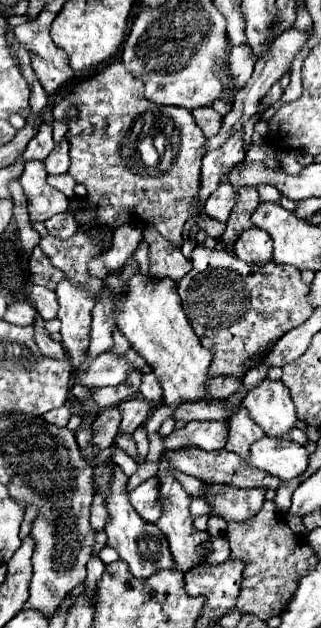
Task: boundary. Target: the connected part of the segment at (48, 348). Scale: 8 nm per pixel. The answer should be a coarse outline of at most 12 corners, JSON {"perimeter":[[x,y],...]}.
{"perimeter":[[36,316],[36,344],[48,358],[68,360],[62,344],[44,332],[44,320]]}

